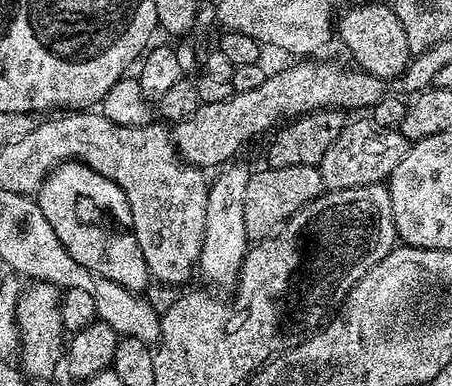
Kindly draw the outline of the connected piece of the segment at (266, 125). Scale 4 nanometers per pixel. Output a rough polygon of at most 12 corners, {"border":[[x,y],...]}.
{"border":[[315,58],[200,103],[175,149],[218,169],[254,136],[321,108],[371,110],[385,82]]}

